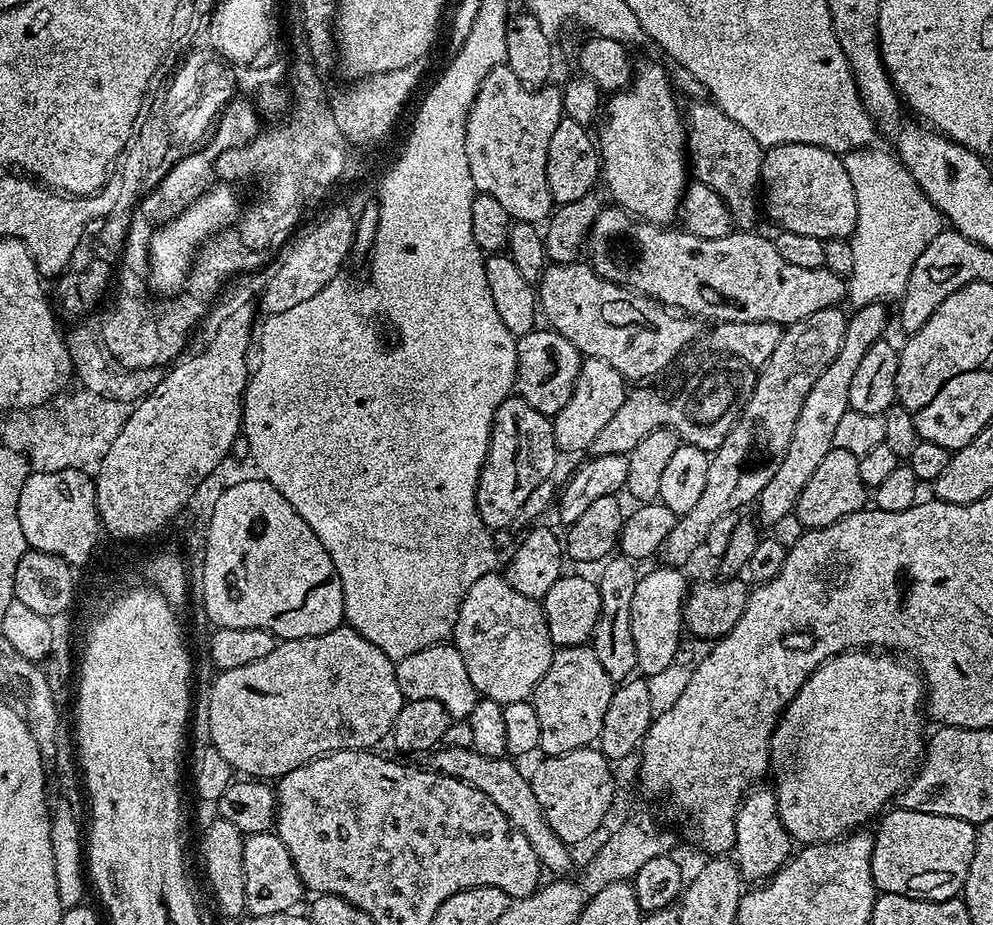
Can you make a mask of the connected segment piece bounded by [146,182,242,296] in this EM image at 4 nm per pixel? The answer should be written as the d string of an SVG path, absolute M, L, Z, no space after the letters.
M228 182L213 183L211 187L205 191L204 195L193 200L190 206L186 206L182 209L172 220L161 224L153 233L151 256L149 258L148 275L146 278L151 285L155 286L156 284L157 288L164 292L162 293L163 295L168 296L179 293L181 289L187 285L188 274L192 271L192 265L200 249L217 234L223 233L220 231L222 231L227 224L235 225L237 223L238 217L242 211L242 203L240 204L240 200L236 197L236 192L232 188L235 187Z

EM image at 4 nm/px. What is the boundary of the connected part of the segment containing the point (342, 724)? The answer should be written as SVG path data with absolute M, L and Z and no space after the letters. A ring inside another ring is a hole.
M341 626L330 630L321 636L310 638L298 638L297 640L282 640L277 643L266 658L258 658L258 662L249 662L247 666L237 666L235 670L217 671L208 689L209 696L209 728L212 735L211 744L230 762L230 766L240 774L248 778L259 778L265 782L275 781L277 778L290 774L290 770L298 770L308 760L314 760L318 756L325 756L328 752L341 752L358 748L372 750L380 739L387 737L394 726L394 718L398 718L398 710L402 710L405 698L398 686L395 663L378 650L362 634L358 634L353 628Z

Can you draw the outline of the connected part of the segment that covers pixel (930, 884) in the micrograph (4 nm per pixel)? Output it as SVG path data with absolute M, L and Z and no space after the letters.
M899 806L885 811L878 823L880 829L875 829L872 842L872 877L880 892L902 894L919 900L955 900L963 893L964 879L974 858L977 825L962 818L922 814Z

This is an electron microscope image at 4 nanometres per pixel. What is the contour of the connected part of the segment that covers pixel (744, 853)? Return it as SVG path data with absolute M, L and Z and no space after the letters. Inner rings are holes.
M771 788L751 789L736 810L736 843L734 859L740 875L748 882L763 882L787 864L794 855L794 838L780 817L779 800Z

